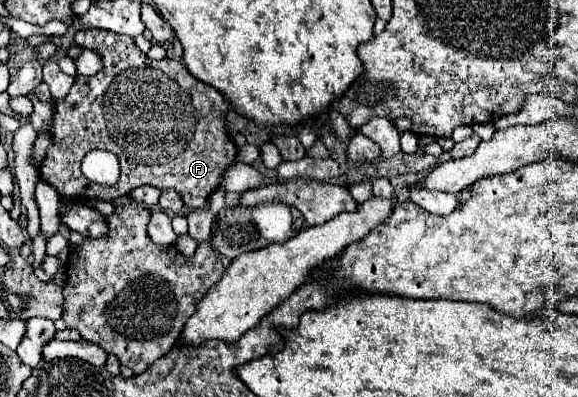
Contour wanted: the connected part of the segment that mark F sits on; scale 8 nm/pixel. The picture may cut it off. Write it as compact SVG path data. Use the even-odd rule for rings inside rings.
M79 30L75 34L75 44L97 52L103 58L101 74L90 77L80 76L77 86L55 104L55 124L51 128L53 144L49 146L45 160L39 166L41 180L51 184L65 202L87 202L87 200L105 200L113 202L121 196L127 196L139 186L155 186L159 190L177 190L183 196L187 208L203 208L213 190L219 188L223 172L235 162L237 146L225 130L225 116L231 108L229 100L215 90L213 86L197 80L191 72L177 60L163 58L151 62L141 50L137 50L133 38L111 34L109 30ZM101 148L111 150L119 156L121 178L115 186L99 186L89 182L81 174L81 160L87 152Z

